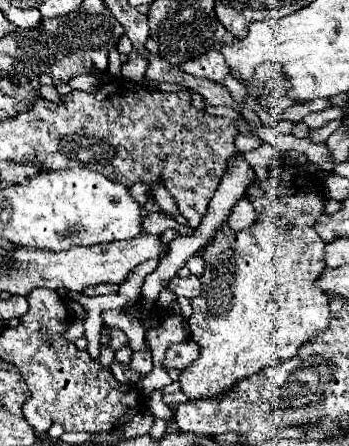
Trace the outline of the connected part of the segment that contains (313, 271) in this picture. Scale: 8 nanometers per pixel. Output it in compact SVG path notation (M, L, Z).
M268 177L254 179L254 185L264 191L262 197L248 195L248 201L258 215L256 223L242 231L232 231L224 225L202 253L204 271L198 275L202 293L192 299L192 315L186 321L190 327L190 339L200 345L200 357L180 373L180 387L188 399L216 397L240 379L254 375L264 367L292 359L298 349L324 331L330 321L330 297L316 287L316 279L326 269L326 243L314 229L326 203L324 193L320 191L322 181L318 177L296 177L286 185L286 181L278 177Z

